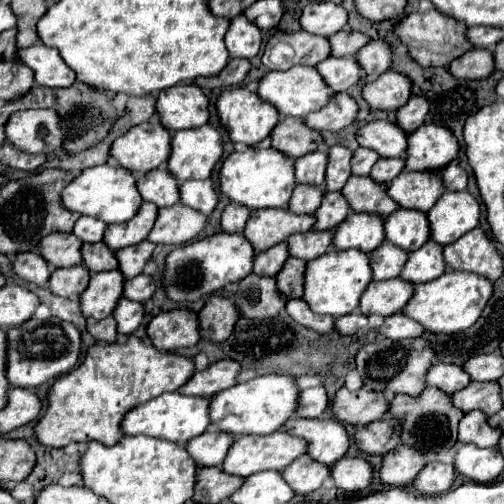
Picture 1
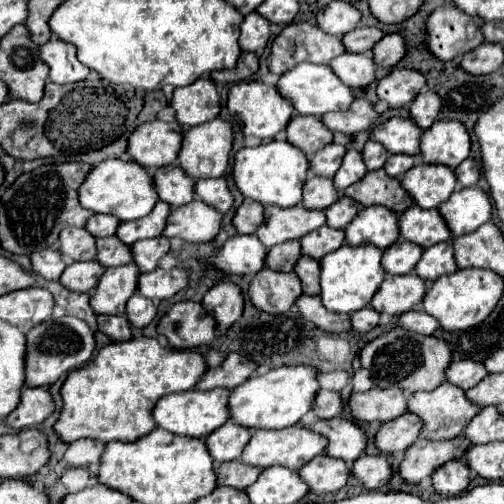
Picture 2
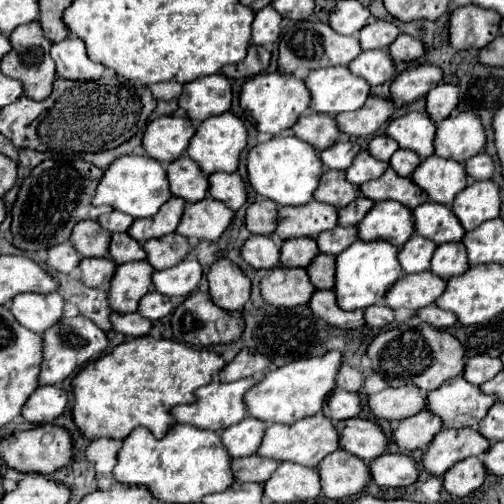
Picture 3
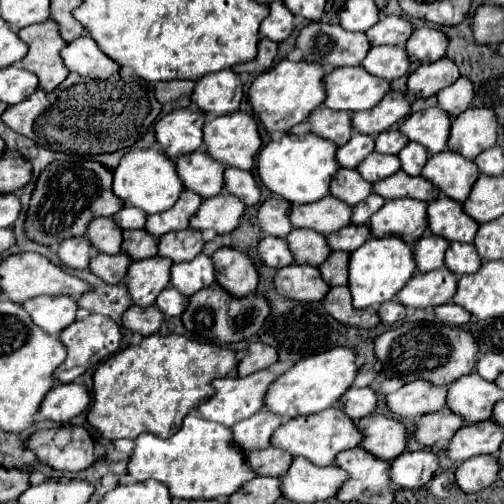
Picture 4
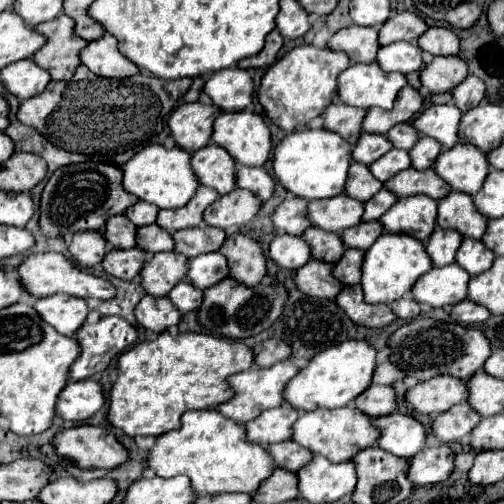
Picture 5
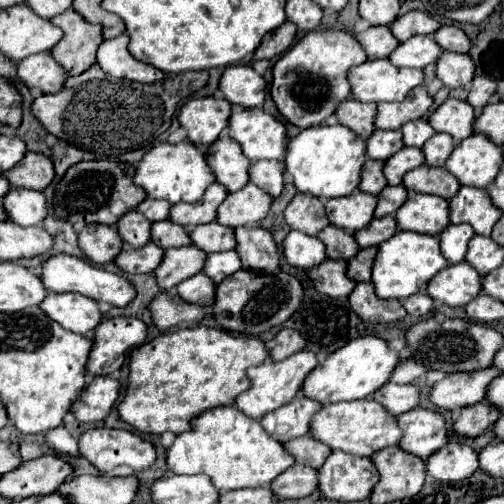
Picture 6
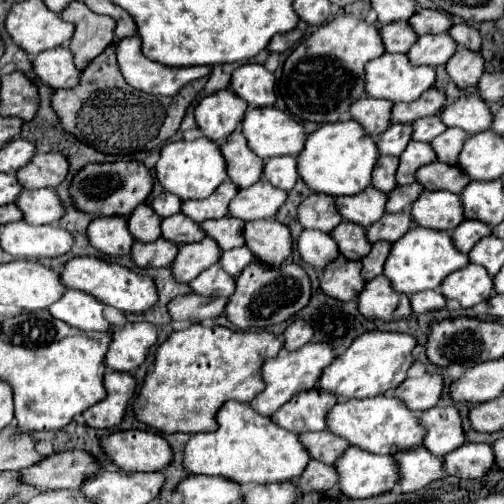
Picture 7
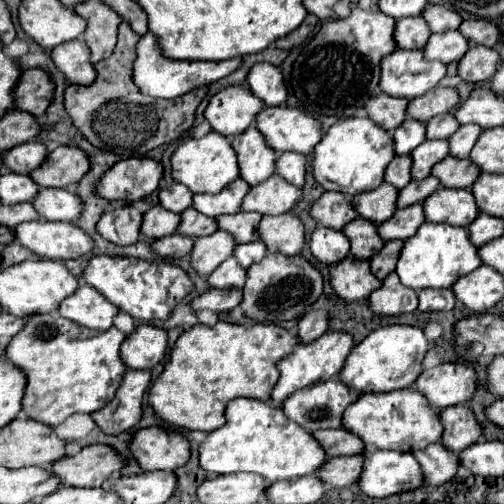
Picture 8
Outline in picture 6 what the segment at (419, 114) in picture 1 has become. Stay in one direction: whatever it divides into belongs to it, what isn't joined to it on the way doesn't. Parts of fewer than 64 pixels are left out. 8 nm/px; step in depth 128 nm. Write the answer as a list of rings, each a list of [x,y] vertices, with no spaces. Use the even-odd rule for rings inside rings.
[[[476,76],[472,80],[472,88],[468,92],[468,102],[480,112],[488,104],[488,100],[494,96],[494,92],[496,92],[494,80],[488,80],[486,76]]]

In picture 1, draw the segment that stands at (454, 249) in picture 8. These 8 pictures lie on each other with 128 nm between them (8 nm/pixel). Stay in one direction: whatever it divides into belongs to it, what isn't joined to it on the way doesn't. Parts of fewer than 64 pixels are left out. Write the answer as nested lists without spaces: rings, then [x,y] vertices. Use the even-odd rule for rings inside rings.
[[[330,250],[322,254],[320,258],[314,258],[308,262],[306,282],[304,282],[304,300],[308,300],[308,306],[312,308],[312,312],[340,318],[358,310],[360,296],[370,282],[372,282],[372,268],[370,268],[368,254],[360,250]]]

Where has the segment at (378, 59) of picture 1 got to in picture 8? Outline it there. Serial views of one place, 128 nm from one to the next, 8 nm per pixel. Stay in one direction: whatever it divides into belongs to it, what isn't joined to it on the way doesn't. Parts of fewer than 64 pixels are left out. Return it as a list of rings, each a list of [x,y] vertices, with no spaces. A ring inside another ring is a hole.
[[[472,18],[472,20],[464,20],[460,24],[460,32],[472,40],[474,44],[484,44],[484,46],[494,46],[500,38],[500,28],[492,22],[492,20],[484,20],[484,18]]]

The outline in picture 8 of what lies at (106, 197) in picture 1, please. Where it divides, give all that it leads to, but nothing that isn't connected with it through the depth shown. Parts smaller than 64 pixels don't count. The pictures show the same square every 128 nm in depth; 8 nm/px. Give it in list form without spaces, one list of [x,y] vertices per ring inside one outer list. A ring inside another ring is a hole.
[[[210,132],[202,138],[190,138],[178,146],[172,156],[172,176],[176,182],[186,184],[194,194],[216,194],[228,186],[228,182],[240,176],[240,168],[236,162],[236,152],[226,136],[218,132]]]

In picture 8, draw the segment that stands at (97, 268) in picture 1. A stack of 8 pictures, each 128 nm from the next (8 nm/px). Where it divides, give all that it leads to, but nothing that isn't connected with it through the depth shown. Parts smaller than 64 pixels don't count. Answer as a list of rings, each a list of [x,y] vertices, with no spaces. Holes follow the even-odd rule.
[[[188,208],[182,212],[182,222],[178,226],[178,232],[190,238],[200,238],[200,236],[208,236],[214,234],[216,228],[216,218],[208,218],[200,212],[196,212],[194,208]]]

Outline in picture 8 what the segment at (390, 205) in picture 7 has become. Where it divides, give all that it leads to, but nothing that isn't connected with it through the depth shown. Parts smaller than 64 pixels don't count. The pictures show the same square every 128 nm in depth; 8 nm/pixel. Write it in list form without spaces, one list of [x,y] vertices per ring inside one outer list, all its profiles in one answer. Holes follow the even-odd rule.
[[[428,176],[424,180],[412,180],[412,184],[408,184],[406,188],[400,190],[398,208],[406,208],[416,202],[424,202],[438,186],[440,186],[440,180],[434,176]]]

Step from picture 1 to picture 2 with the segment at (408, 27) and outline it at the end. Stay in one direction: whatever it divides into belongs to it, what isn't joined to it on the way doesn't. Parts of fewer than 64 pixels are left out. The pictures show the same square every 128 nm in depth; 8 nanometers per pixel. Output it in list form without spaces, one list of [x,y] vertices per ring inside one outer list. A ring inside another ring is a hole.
[[[444,4],[426,22],[428,50],[440,60],[460,58],[484,42],[484,34],[480,32],[482,24],[484,20],[480,16],[468,16],[456,6]]]

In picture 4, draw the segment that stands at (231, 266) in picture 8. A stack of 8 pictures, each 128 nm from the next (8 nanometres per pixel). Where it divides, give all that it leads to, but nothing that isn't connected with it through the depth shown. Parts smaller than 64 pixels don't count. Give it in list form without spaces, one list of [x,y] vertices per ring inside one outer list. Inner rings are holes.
[[[168,286],[158,298],[156,298],[156,306],[166,314],[166,316],[180,316],[184,312],[184,308],[188,306],[190,296],[180,294],[176,288]]]

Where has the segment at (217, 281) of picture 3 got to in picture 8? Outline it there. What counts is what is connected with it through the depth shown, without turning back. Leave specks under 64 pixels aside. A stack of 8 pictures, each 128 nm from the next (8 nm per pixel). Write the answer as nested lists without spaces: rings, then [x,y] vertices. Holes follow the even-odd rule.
[[[288,212],[264,216],[260,222],[260,238],[270,252],[296,256],[304,248],[304,222]]]

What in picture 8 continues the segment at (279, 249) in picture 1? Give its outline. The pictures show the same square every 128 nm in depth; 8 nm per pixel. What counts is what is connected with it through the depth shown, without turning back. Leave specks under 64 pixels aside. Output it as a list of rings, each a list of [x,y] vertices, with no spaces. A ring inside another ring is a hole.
[[[356,218],[342,232],[350,238],[350,244],[352,244],[352,250],[350,252],[352,252],[352,256],[362,258],[362,260],[372,258],[386,244],[380,238],[380,234],[378,234],[378,226],[372,224],[370,220]]]

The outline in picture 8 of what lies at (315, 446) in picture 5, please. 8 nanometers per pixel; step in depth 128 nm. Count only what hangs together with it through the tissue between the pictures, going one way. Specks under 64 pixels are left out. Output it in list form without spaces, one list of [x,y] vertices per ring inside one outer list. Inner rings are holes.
[[[392,390],[384,394],[362,394],[348,412],[344,412],[344,428],[358,434],[366,446],[376,446],[380,450],[416,452],[428,444],[442,442],[444,426],[440,424],[440,410],[426,402],[426,398],[416,390]]]

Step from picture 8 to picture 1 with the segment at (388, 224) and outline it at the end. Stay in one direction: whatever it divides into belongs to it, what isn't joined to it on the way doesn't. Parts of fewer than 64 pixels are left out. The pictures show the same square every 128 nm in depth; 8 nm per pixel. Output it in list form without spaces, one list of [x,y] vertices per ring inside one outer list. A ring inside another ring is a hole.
[[[310,230],[304,234],[294,234],[288,238],[288,248],[290,256],[302,258],[302,260],[312,260],[316,256],[322,256],[328,252],[332,246],[332,232],[320,232],[320,230]]]

